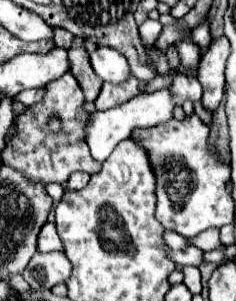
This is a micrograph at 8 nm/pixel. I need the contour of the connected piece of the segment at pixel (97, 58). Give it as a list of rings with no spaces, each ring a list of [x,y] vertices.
[[[98,47],[94,53],[90,53],[90,63],[102,81],[122,83],[128,79],[128,63],[124,55],[112,51],[112,47]]]

